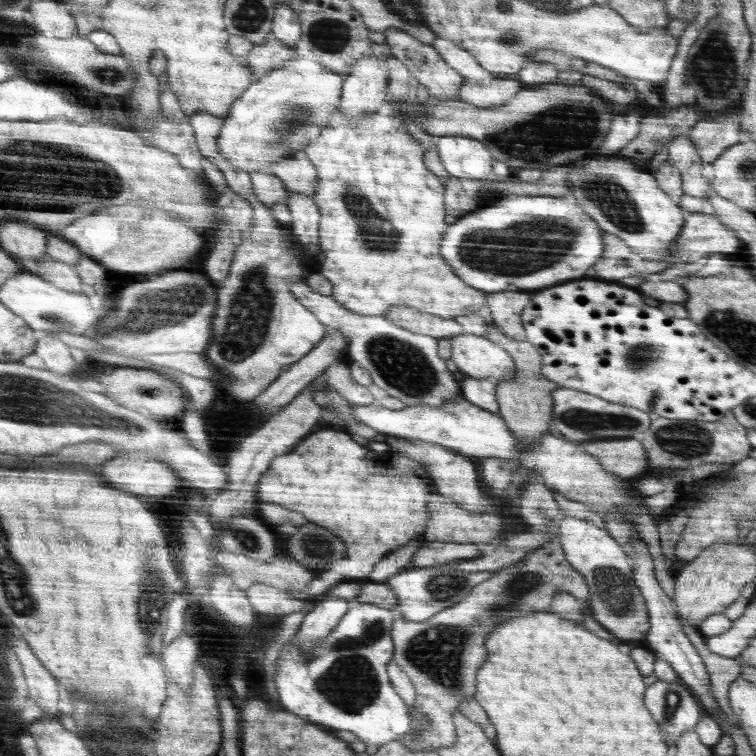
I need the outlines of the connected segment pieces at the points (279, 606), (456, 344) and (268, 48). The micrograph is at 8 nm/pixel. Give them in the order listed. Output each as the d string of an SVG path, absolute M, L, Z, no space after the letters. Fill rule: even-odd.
M266 583L251 584L245 593L258 613L287 615L304 611L306 614L315 607L310 604L312 600L293 597L288 591Z
M462 333L450 338L452 362L456 364L458 370L466 377L472 377L476 379L489 378L496 382L508 382L514 378L514 372L516 367L512 357L497 344L494 344L491 340L488 340L485 336L478 336L475 334Z
M272 36L270 40L254 45L245 57L245 61L253 72L254 78L259 79L268 71L280 68L296 56L298 55L294 47L282 46L282 42Z

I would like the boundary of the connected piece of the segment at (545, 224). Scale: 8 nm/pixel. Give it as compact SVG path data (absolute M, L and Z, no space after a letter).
M506 196L498 204L475 210L450 224L441 246L441 254L462 281L488 294L536 290L552 287L552 284L564 280L580 278L605 255L602 254L602 236L605 236L605 230L580 206L576 206L576 202L562 202L552 196Z

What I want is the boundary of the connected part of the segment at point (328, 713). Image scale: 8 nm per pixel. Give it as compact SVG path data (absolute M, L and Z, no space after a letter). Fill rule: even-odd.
M357 600L349 602L349 610L341 618L333 632L321 638L309 654L301 652L300 644L286 645L279 654L274 682L280 696L280 706L287 712L297 713L310 723L318 723L337 731L350 731L366 746L384 746L402 739L410 732L412 717L410 707L393 688L389 679L388 666L393 660L393 623L398 616L392 609L376 604L362 604Z

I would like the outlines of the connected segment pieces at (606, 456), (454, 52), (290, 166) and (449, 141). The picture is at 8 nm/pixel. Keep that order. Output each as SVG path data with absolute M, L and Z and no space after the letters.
M604 439L582 442L580 448L593 454L601 465L611 473L630 480L643 477L646 464L649 464L648 453L641 441L624 439Z
M436 37L432 46L441 53L446 64L457 69L463 77L475 81L483 81L490 77L490 73L476 62L476 59L467 50L444 38Z
M304 151L277 160L272 166L272 172L282 179L288 192L312 198L316 195L317 167Z
M460 135L439 137L435 147L448 174L456 179L486 179L492 171L494 158L482 141Z

